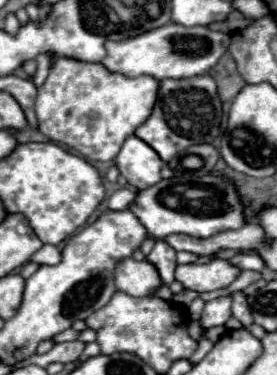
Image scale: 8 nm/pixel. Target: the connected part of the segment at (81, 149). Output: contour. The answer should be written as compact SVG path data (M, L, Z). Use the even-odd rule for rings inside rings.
M56 58L48 78L38 88L38 130L50 140L76 150L90 162L110 162L120 152L124 140L152 112L158 88L160 82L156 78L124 78L124 74L104 70L102 64Z

